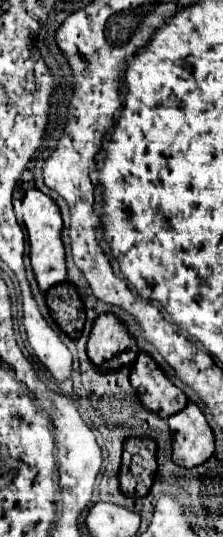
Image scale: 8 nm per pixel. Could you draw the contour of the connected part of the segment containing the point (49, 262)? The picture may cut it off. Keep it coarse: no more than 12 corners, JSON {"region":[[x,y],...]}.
{"region":[[38,189],[22,201],[30,261],[46,291],[68,277],[64,223]]}

